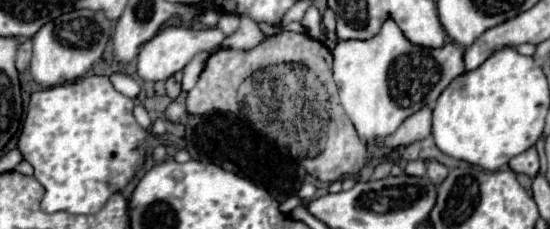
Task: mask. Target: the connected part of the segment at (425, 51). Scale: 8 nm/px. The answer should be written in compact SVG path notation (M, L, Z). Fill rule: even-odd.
M386 20L380 34L372 40L340 42L332 54L340 104L368 146L396 132L420 108L434 104L442 90L464 72L464 50L460 46L452 42L438 50L414 46L392 20Z

